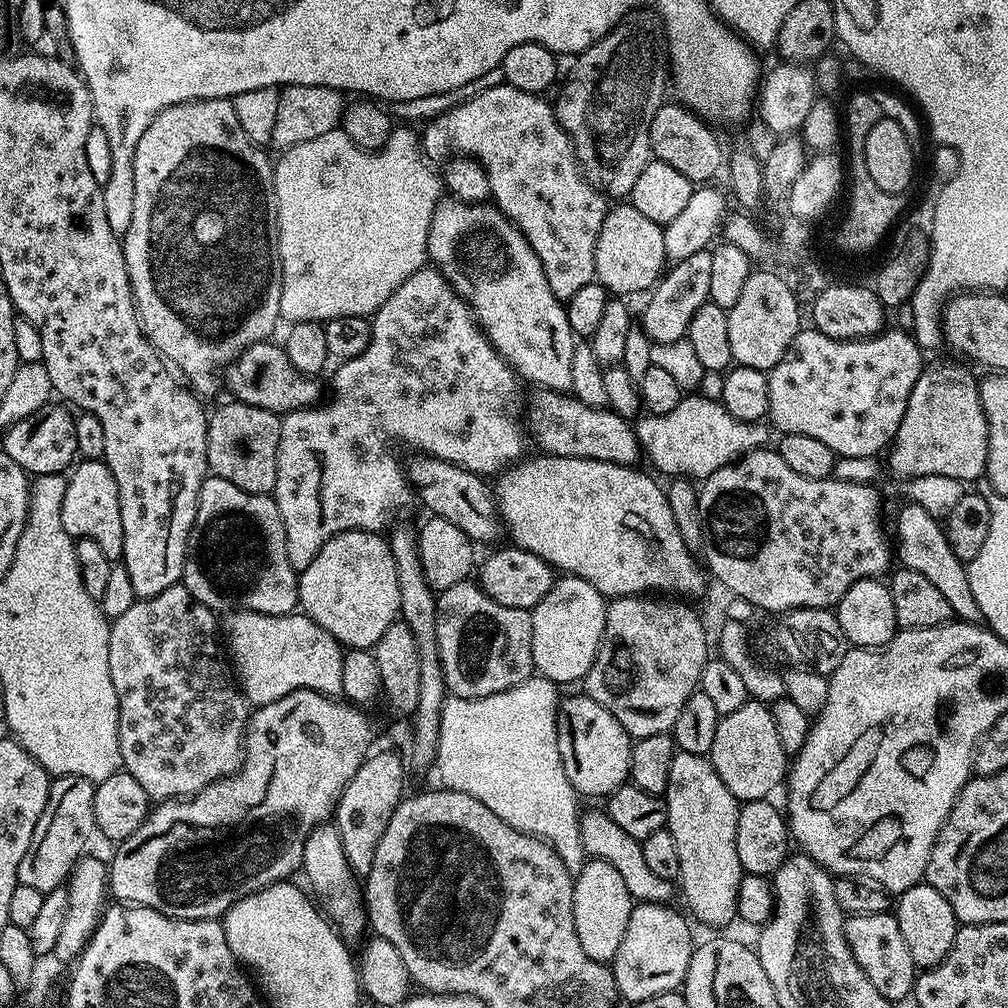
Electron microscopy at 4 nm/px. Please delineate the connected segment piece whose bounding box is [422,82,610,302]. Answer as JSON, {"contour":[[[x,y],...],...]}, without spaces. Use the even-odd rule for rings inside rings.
{"contour":[[[507,82],[483,90],[477,97],[457,104],[427,121],[422,128],[422,151],[429,161],[435,162],[440,156],[440,144],[449,144],[456,154],[471,158],[483,166],[495,207],[501,209],[528,239],[534,254],[540,259],[546,282],[550,282],[550,290],[554,290],[559,300],[566,302],[578,294],[582,286],[593,283],[596,275],[596,243],[610,204],[604,193],[584,175],[572,140],[558,122],[555,107],[544,99],[543,95],[518,90]]]}

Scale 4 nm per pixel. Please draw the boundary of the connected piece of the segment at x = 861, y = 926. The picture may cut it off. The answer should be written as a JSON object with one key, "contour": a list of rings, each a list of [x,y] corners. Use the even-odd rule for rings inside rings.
{"contour":[[[891,911],[865,916],[849,915],[844,921],[844,933],[848,939],[854,958],[864,967],[865,974],[878,986],[878,994],[887,1000],[899,1002],[913,995],[918,969],[914,958],[910,958],[910,949],[906,947],[906,938],[898,930],[898,922]]]}

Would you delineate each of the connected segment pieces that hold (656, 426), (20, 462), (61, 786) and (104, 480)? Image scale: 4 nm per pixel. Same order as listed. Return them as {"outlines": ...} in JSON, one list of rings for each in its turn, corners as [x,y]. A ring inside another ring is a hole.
{"outlines":[[[[700,394],[681,395],[678,406],[670,410],[670,414],[644,414],[635,421],[636,441],[640,444],[640,451],[660,472],[665,472],[665,477],[676,478],[683,474],[693,481],[702,482],[714,470],[722,470],[722,466],[733,464],[747,452],[753,452],[755,448],[763,448],[769,443],[768,432],[770,428],[767,423],[748,423],[739,420],[733,414],[727,412],[719,399],[711,400],[708,396],[696,396]]],[[[42,407],[34,414],[14,422],[2,432],[5,452],[3,455],[11,463],[18,465],[19,468],[23,468],[25,472],[36,478],[55,476],[71,469],[78,456],[74,438],[76,422],[73,413],[67,407],[64,407],[65,409],[52,407]]],[[[57,776],[48,786],[48,805],[34,826],[30,850],[18,866],[18,883],[45,893],[65,887],[81,856],[85,855],[88,839],[96,832],[94,794],[96,785],[81,776]]],[[[81,459],[71,469],[67,482],[66,498],[62,498],[62,526],[66,526],[66,534],[81,540],[98,542],[98,547],[108,560],[119,561],[124,554],[124,535],[114,474],[110,474],[103,460]]]]}

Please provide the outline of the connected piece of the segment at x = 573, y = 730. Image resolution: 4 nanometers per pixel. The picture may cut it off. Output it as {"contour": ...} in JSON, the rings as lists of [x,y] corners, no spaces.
{"contour":[[[587,694],[568,696],[556,706],[556,733],[558,754],[566,770],[566,778],[581,797],[601,796],[607,798],[614,790],[629,783],[630,762],[632,761],[633,737],[620,725],[618,718],[598,706]]]}

